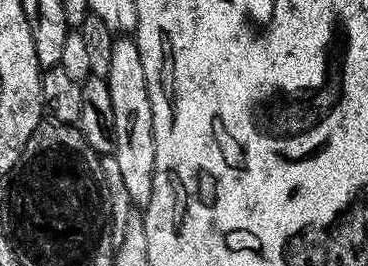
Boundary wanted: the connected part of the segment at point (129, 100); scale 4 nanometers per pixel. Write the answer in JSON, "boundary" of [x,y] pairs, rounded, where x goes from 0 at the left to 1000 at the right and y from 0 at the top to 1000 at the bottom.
{"boundary":[[[315,143],[291,316],[296,365],[307,365],[307,590],[329,635],[329,665],[340,680],[340,711],[351,711],[359,767],[370,782],[394,786],[416,733],[427,530],[416,485],[416,380],[405,365],[405,301],[394,293],[394,229],[383,229],[383,184],[364,143]]]}

